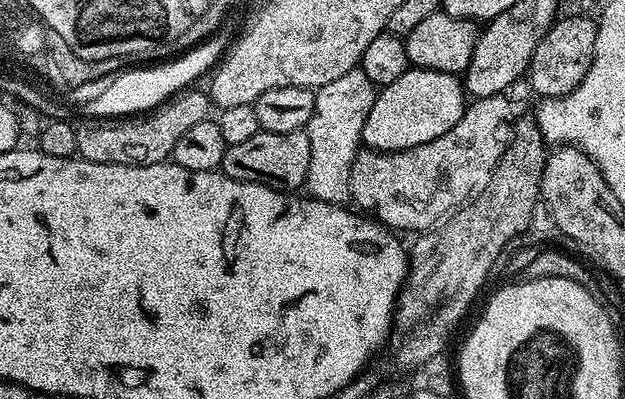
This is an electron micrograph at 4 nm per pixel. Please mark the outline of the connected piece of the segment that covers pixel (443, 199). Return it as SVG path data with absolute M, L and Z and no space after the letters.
M505 93L499 95L491 95L490 97L478 97L466 108L465 114L459 119L459 123L455 123L455 127L451 127L451 131L447 131L447 135L439 135L439 139L435 139L431 143L423 143L419 147L411 147L404 149L398 153L378 153L375 149L362 148L354 159L354 165L351 167L350 173L350 193L349 196L357 205L358 210L364 211L366 214L372 215L382 225L386 225L388 229L394 231L402 231L406 229L412 235L420 235L436 226L442 219L454 214L462 205L466 204L474 195L481 192L481 188L491 179L491 175L495 171L495 167L499 163L499 159L503 155L503 151L507 147L507 143L513 138L513 127L515 124L515 116L513 117L513 105L508 101Z

